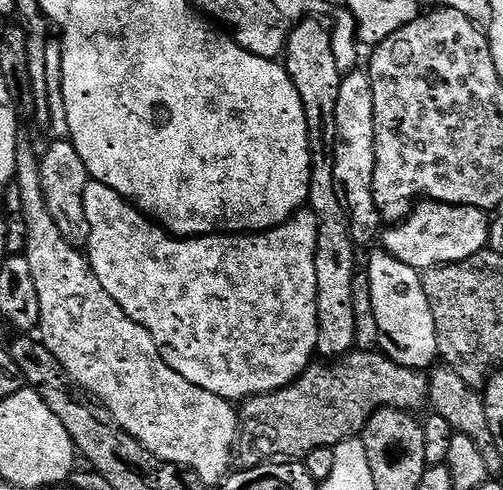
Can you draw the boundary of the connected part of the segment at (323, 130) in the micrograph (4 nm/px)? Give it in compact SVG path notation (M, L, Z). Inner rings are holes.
M306 17L289 28L284 52L284 66L300 93L304 105L304 117L308 121L308 141L310 142L310 198L308 209L318 222L318 244L316 245L316 317L318 318L317 354L323 360L333 361L355 350L356 313L352 310L352 281L354 272L359 270L358 251L346 216L346 208L334 184L334 146L336 145L336 97L340 97L340 85L344 74L338 68L338 55L334 52L334 39L330 31L318 17Z

